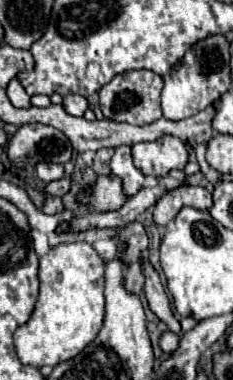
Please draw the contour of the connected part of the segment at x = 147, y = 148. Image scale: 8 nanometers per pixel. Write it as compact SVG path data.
M165 135L151 143L137 143L131 149L133 163L143 175L165 177L171 169L183 169L189 161L185 143L173 135Z

